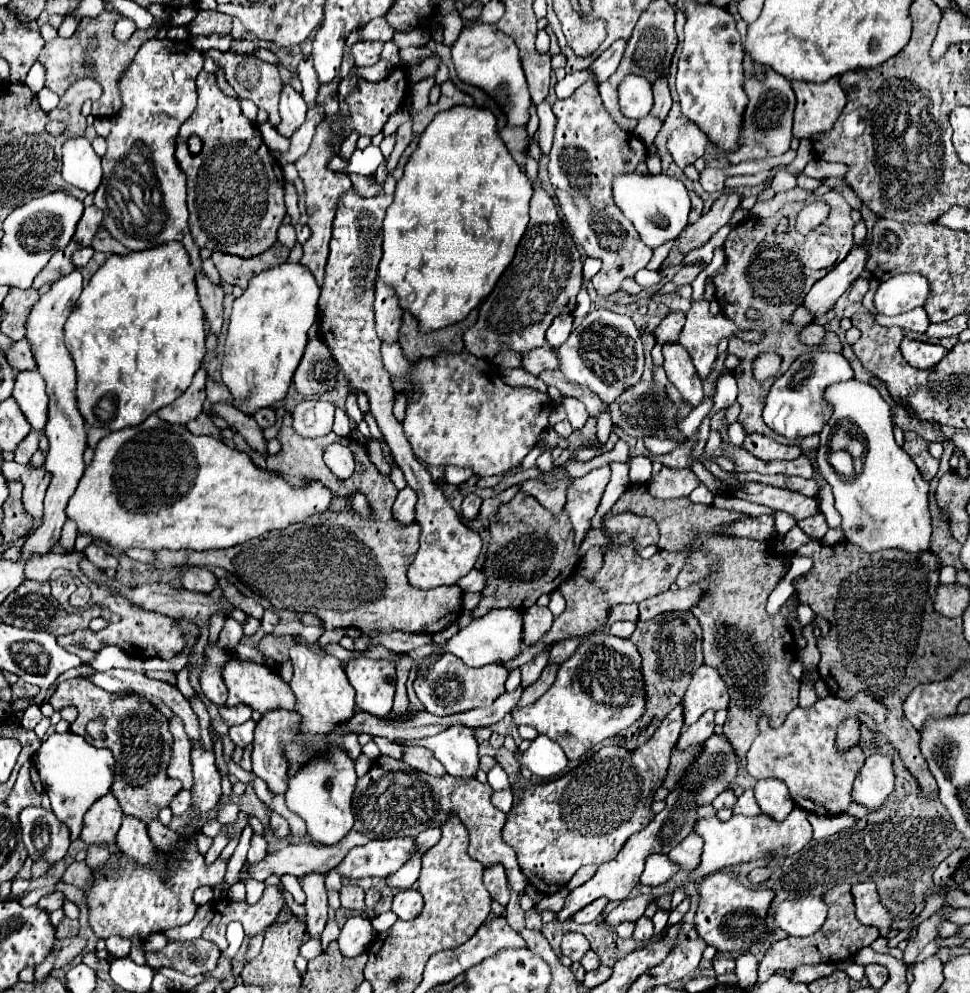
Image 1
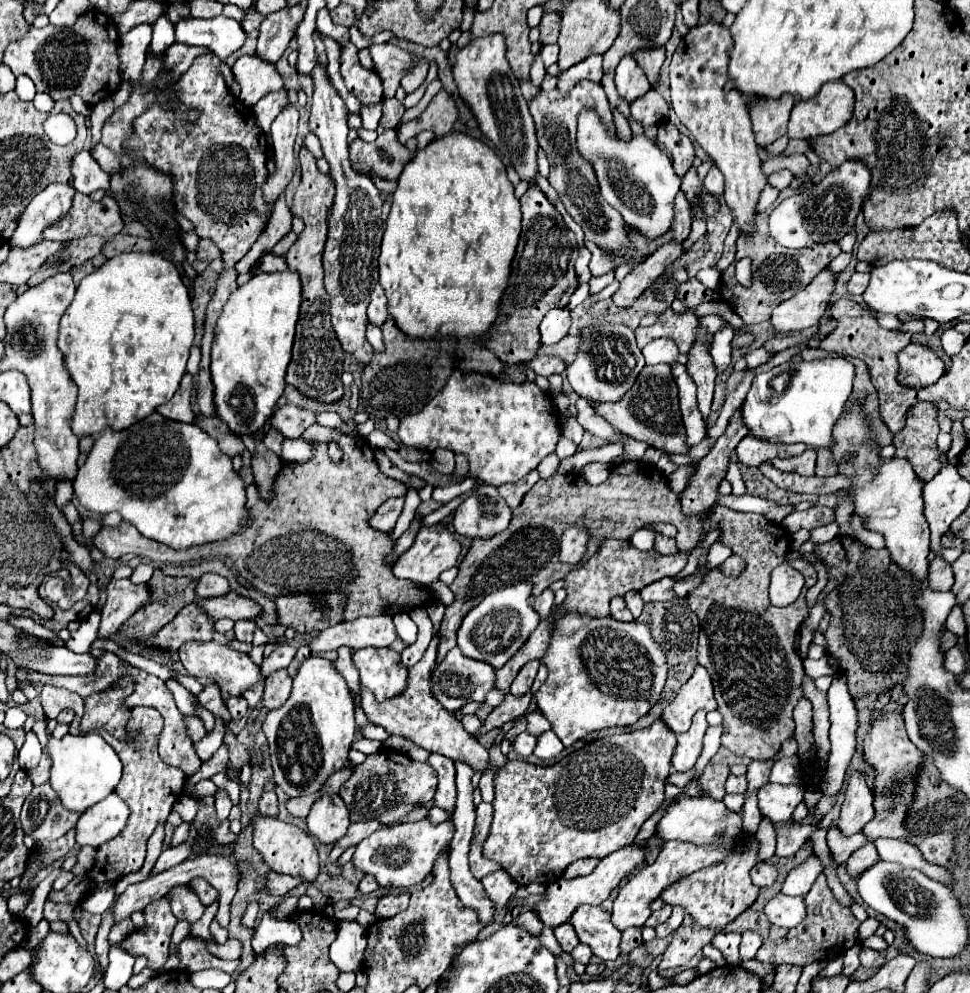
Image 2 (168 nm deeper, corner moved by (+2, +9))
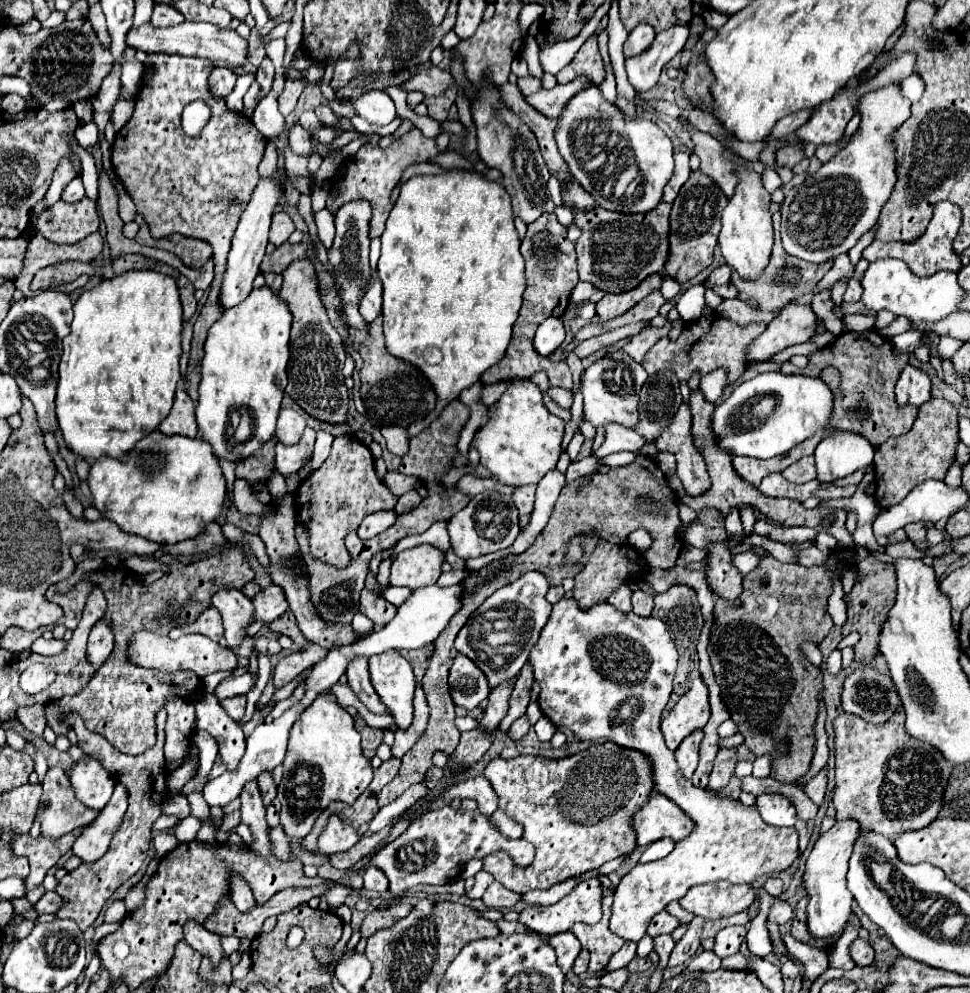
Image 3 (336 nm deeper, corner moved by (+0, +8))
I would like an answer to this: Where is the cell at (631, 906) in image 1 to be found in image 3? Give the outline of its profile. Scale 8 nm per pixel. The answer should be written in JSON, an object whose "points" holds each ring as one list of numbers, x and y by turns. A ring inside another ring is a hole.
{"points":[[718,880,712,884,698,884,680,900,680,906,704,920,720,920,738,914,756,900,750,884,728,884]]}

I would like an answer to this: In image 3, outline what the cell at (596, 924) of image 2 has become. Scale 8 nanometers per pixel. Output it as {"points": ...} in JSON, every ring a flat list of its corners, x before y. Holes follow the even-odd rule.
{"points":[[606,894,602,900,602,920,594,926,590,924,576,924,572,932,580,940,582,948,590,952,590,970,594,974,600,974,606,970,610,958,614,952,618,952,624,944,624,940,616,934,610,932,608,922,610,922,610,906,612,906,612,894]]}

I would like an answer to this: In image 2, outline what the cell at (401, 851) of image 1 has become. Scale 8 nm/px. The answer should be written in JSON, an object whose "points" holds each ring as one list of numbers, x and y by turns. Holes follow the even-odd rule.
{"points":[[430,819,404,823,402,827,392,827,392,829,378,829,374,835,358,843,352,863,364,873,372,873,378,885,384,889,388,887,408,889,412,885,420,885,432,873,434,861,438,859,440,853,446,851,452,835,454,835,452,821,434,825]]}

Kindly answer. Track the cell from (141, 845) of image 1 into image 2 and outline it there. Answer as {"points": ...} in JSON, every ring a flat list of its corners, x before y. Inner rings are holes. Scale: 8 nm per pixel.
{"points":[[188,885,186,887,174,887,174,891,170,891,168,897,172,903,172,913,178,921,196,923,202,917,204,907,198,901,198,895]]}

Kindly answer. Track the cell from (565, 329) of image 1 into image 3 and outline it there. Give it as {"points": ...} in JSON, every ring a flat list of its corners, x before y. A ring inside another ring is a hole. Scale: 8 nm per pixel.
{"points":[[550,316,548,320,544,320,536,332,538,334,534,338,534,344,536,344,536,352,542,356,550,356,556,348,560,348,566,336,562,320,556,316]]}

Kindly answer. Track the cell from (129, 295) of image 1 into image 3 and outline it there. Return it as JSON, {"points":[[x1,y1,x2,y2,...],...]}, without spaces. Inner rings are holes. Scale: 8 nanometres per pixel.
{"points":[[124,272,80,294,74,304,70,334,62,342,64,354,56,394,60,432,74,454,86,458,90,464,102,454,122,458,144,434,158,428,172,408,180,380,182,326,184,312,180,308,176,280,160,272]]}

